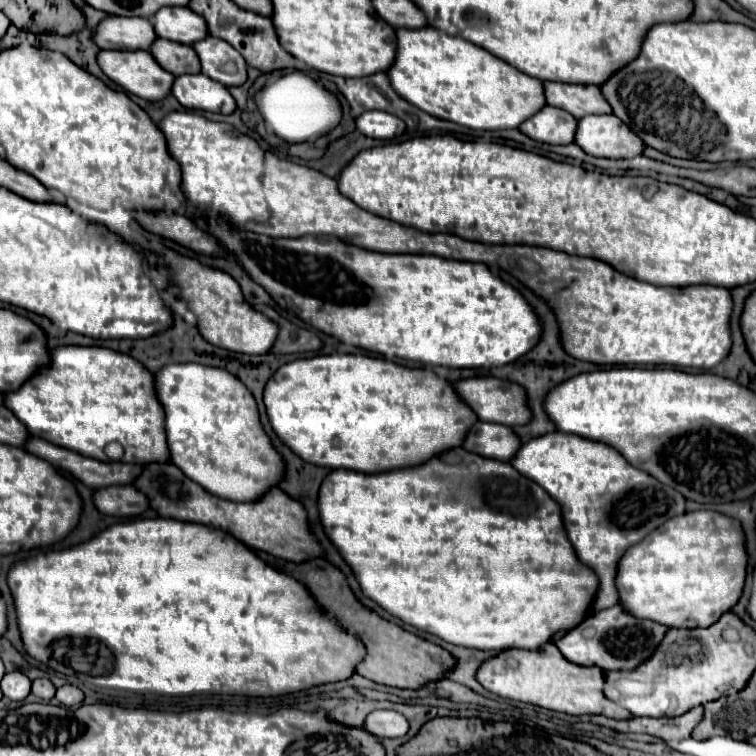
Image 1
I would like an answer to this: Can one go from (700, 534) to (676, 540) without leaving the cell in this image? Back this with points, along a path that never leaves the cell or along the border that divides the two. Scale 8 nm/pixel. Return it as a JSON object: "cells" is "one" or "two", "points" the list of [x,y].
{"cells":"one","points":[[688,538]]}

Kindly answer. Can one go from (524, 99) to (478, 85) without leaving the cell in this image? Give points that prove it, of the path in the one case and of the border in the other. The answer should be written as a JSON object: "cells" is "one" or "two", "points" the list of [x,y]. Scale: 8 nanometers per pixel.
{"cells":"one","points":[[504,87]]}

